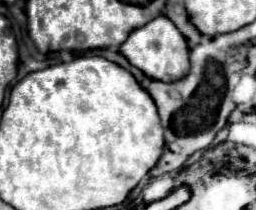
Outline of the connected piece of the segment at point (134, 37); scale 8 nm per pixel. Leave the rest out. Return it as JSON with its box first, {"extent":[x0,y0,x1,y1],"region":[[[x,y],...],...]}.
{"extent":[121,16,189,82],"region":[[[157,16],[149,24],[133,30],[129,34],[129,38],[121,44],[121,54],[135,68],[139,68],[145,76],[161,80],[161,82],[181,80],[189,72],[189,46],[187,46],[187,40],[177,30],[177,26],[165,16]]]}

